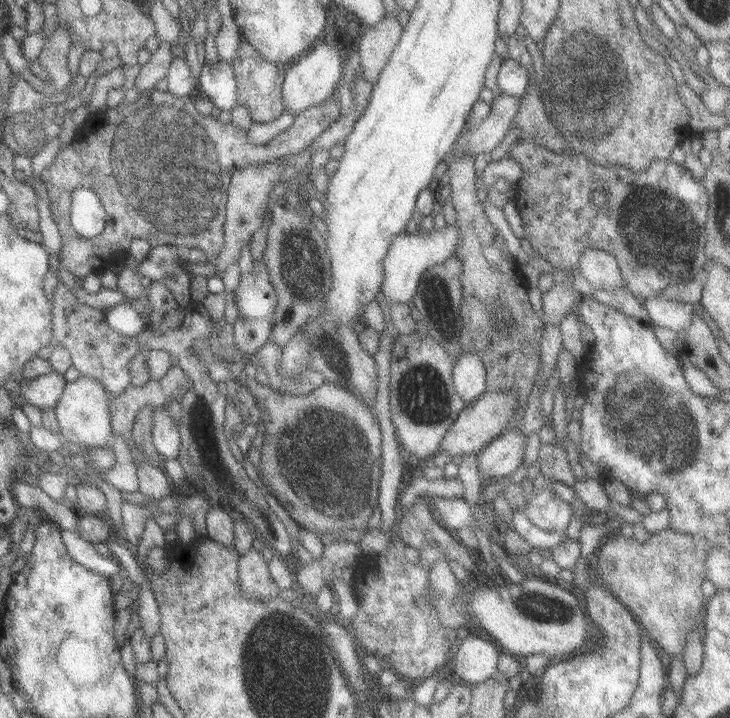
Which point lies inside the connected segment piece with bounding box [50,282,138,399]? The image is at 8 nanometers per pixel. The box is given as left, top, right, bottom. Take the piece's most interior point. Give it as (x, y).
(95, 351)

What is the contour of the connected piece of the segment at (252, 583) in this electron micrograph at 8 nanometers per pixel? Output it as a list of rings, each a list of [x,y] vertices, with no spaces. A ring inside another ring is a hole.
[[[251,548],[238,556],[236,568],[238,587],[249,600],[265,602],[277,596],[280,588],[272,581],[268,573],[268,564],[261,553]]]

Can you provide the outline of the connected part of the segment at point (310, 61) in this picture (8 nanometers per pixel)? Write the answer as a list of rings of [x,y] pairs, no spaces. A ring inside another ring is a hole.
[[[320,41],[314,43],[305,55],[286,65],[280,88],[284,111],[295,116],[310,106],[322,103],[336,89],[338,79],[342,78],[341,69],[342,56],[335,44]]]

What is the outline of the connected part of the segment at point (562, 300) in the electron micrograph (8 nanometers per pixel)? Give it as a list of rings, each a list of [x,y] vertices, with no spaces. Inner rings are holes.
[[[556,282],[540,297],[541,310],[543,310],[543,317],[540,320],[543,323],[543,328],[547,325],[558,325],[559,321],[571,312],[570,308],[574,305],[571,287],[565,287],[565,285]]]

